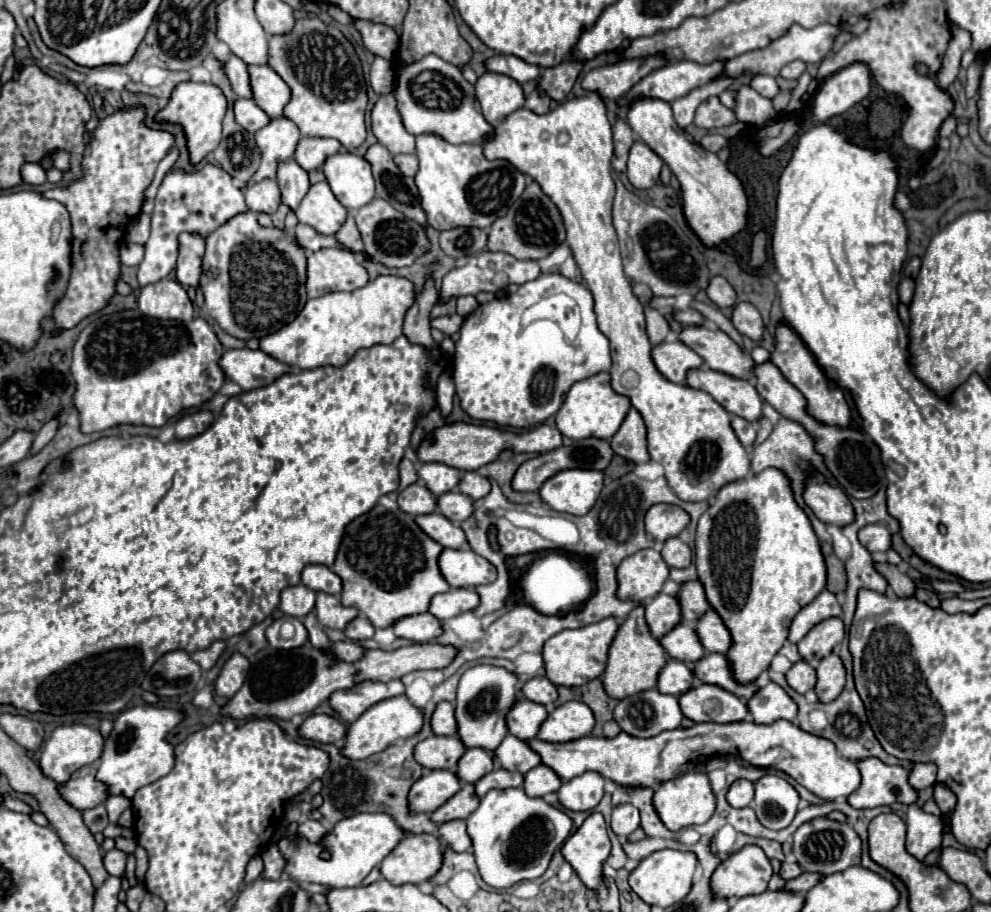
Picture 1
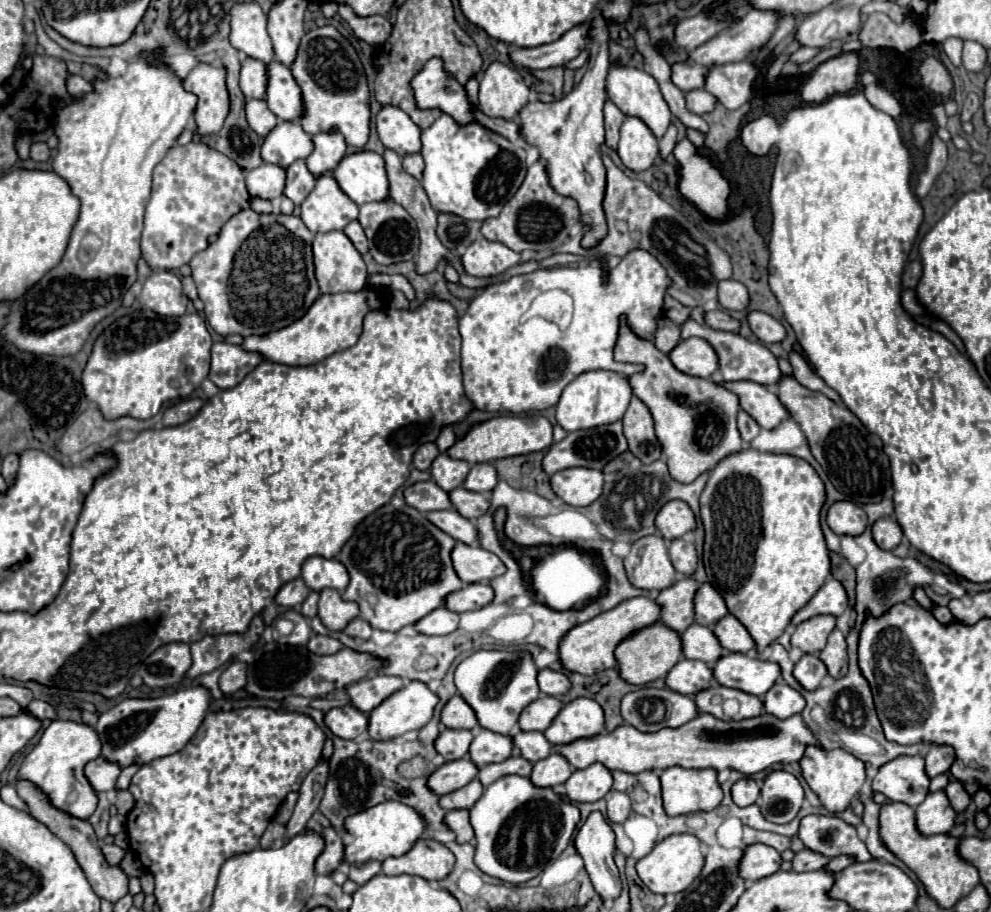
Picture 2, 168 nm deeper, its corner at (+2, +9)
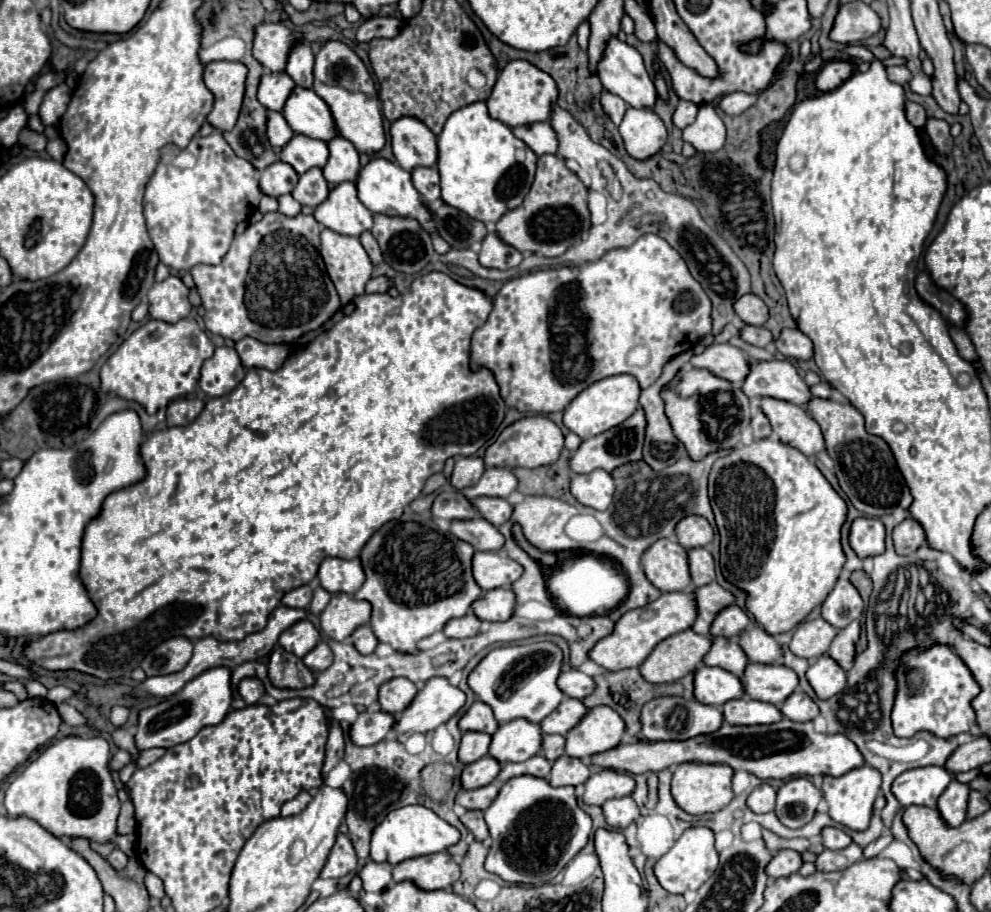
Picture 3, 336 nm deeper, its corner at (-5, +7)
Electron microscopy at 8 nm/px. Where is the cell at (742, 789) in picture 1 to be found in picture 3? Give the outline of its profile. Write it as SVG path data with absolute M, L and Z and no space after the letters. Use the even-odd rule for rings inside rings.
M760 784L754 788L754 792L748 796L748 806L756 814L766 814L772 812L776 806L776 790L770 784Z

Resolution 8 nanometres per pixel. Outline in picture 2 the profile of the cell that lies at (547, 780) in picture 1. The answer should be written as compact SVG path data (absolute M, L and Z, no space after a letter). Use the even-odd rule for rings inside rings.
M553 752L547 758L533 764L529 778L535 786L551 788L551 786L563 784L571 776L571 772L573 772L573 768L569 766L569 762L561 754Z

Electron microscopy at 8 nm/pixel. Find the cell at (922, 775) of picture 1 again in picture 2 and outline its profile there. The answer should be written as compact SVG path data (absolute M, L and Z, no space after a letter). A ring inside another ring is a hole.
M931 746L931 750L925 756L925 772L929 778L935 778L949 770L949 766L955 760L955 752L949 746Z

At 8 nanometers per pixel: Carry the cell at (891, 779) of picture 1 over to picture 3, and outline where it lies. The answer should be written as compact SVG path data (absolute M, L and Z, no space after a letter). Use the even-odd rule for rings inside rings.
M940 766L914 768L914 770L906 770L894 780L892 792L904 808L912 804L934 808L938 796L946 790L950 780L952 776L948 774L948 770Z

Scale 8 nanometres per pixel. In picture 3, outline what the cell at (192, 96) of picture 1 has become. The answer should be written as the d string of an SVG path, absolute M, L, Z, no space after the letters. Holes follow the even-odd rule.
M220 60L210 62L204 68L204 82L216 98L214 108L208 114L208 122L220 132L232 130L238 120L246 90L246 74L248 68L242 62Z

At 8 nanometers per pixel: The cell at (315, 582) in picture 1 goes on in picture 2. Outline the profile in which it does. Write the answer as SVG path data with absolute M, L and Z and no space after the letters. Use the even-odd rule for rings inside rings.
M323 556L307 558L303 562L301 578L305 580L305 584L311 590L321 590L321 588L345 590L345 586L349 584L349 574L347 574L345 566L335 558L327 560Z

